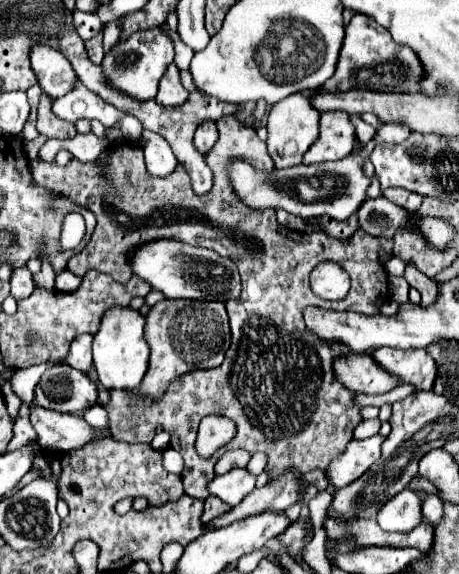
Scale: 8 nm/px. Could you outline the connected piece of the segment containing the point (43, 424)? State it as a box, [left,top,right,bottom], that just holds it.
[30,405,94,453]

